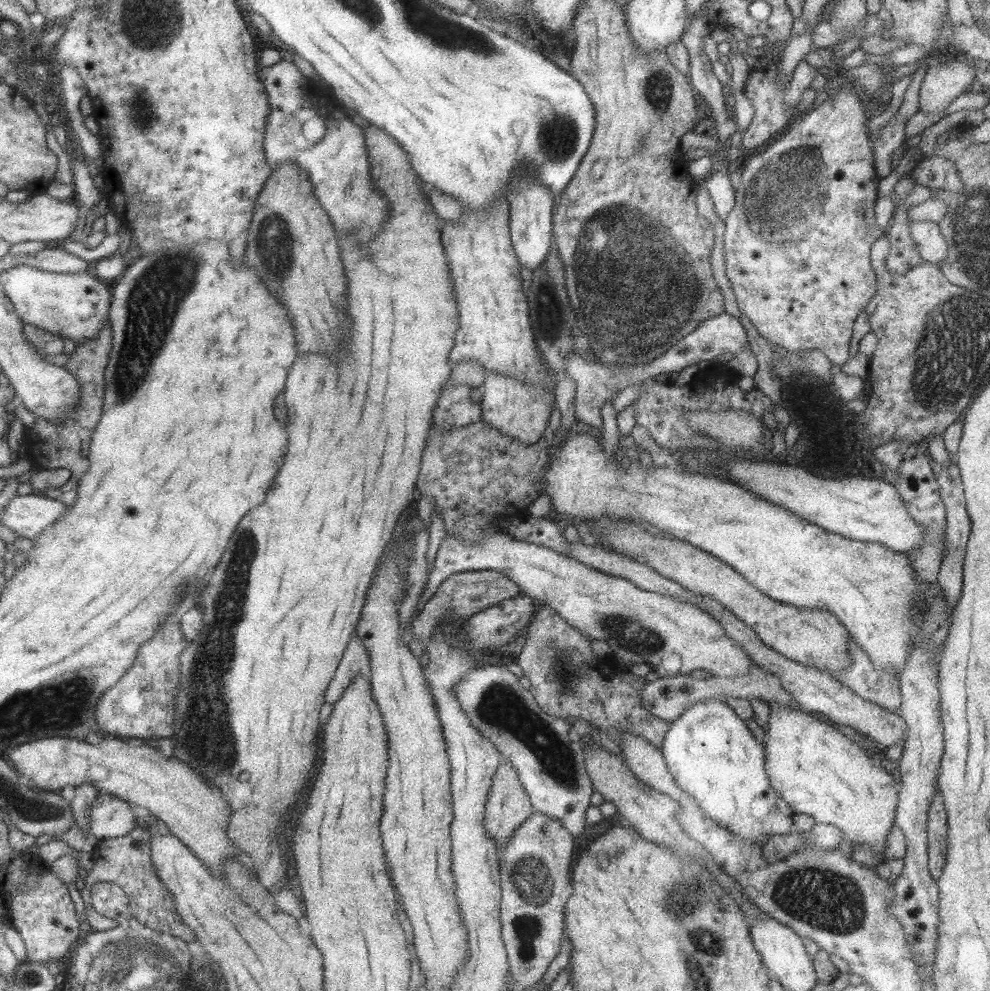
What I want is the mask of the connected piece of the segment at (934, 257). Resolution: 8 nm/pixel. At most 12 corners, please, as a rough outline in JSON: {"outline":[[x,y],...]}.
{"outline":[[910,221],[923,262],[938,265],[948,243],[936,221]]}

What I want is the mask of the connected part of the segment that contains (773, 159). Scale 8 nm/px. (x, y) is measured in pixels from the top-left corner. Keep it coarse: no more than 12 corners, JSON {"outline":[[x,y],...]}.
{"outline":[[856,88],[744,164],[739,310],[841,367],[876,294]]}

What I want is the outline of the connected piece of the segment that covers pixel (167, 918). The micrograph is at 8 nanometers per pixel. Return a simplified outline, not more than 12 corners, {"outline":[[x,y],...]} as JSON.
{"outline":[[150,831],[99,839],[81,895],[93,931],[117,926],[93,908],[117,884],[132,917],[194,944],[152,862]]}

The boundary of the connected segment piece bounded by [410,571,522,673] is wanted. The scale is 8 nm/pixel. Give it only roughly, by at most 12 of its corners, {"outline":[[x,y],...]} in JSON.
{"outline":[[496,571],[450,575],[414,618],[424,643],[438,625],[466,620],[492,604],[520,595]]}

